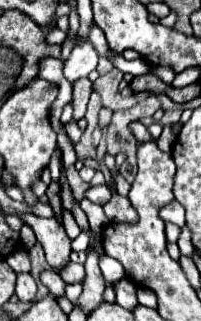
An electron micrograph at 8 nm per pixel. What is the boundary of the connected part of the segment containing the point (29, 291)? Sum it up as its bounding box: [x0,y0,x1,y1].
[16,272,36,302]

